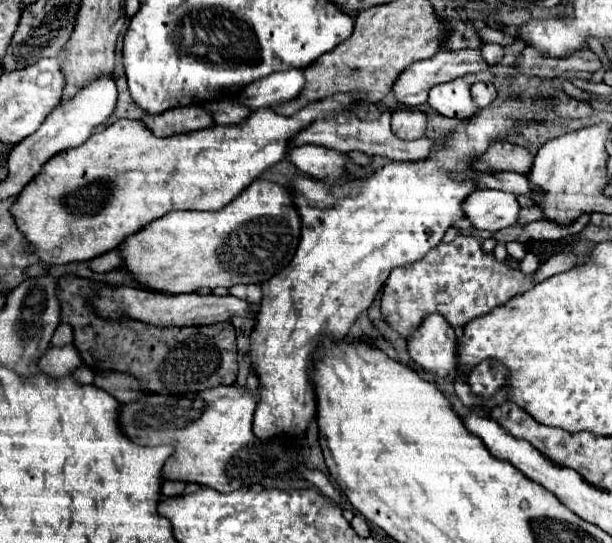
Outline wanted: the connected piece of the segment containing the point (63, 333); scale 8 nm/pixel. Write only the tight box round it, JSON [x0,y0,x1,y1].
[51,324,71,346]

